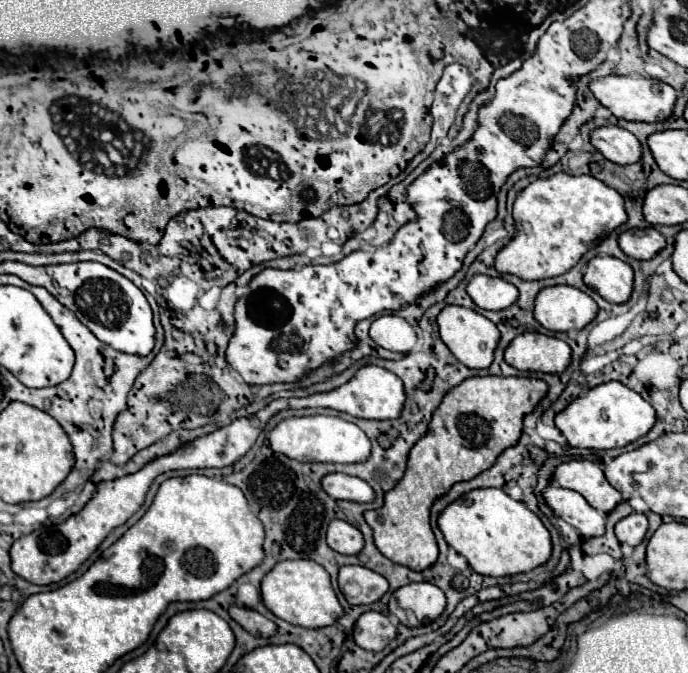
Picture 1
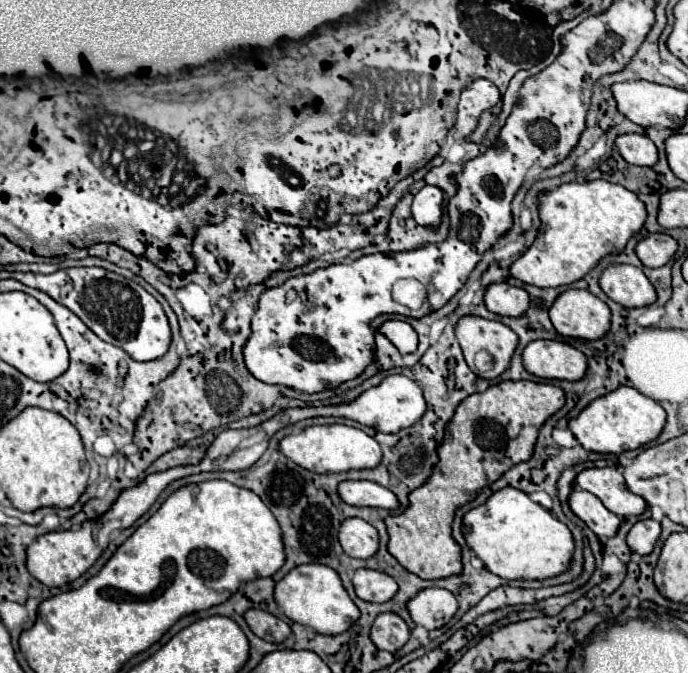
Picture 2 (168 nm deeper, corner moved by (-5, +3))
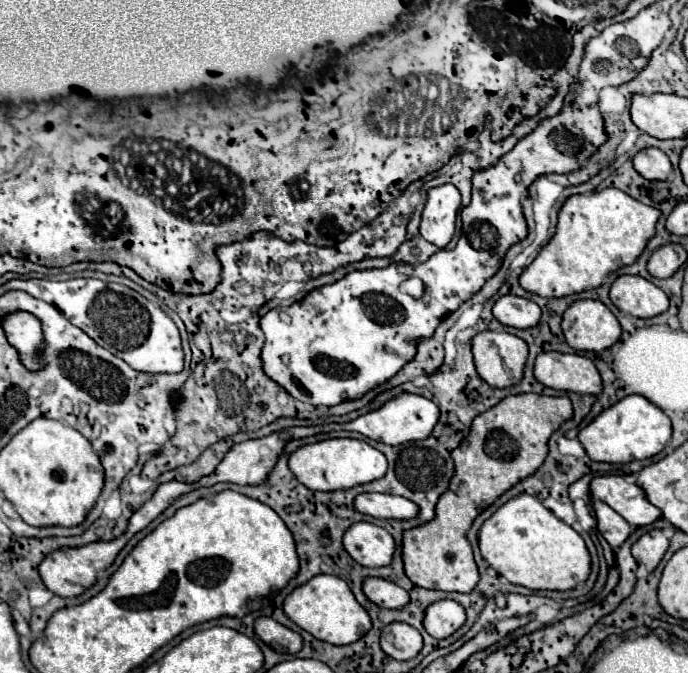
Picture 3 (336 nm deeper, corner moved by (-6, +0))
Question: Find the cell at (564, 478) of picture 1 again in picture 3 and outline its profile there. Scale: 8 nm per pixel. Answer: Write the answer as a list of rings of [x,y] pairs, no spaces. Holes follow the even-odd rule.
[[[597,476],[589,484],[591,494],[609,504],[631,526],[647,526],[661,516],[637,484],[627,482],[623,476]]]

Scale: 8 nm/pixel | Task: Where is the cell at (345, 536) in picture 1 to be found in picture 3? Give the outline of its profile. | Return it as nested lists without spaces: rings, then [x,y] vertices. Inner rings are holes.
[[[355,522],[347,528],[343,546],[361,566],[385,566],[393,556],[395,540],[385,528],[369,522]]]

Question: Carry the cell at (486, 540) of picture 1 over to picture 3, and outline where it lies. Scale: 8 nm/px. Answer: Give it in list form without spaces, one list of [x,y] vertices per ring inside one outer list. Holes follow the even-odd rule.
[[[521,494],[505,502],[483,522],[479,534],[481,556],[511,584],[531,590],[571,590],[583,584],[591,570],[591,558],[583,538],[535,496]]]

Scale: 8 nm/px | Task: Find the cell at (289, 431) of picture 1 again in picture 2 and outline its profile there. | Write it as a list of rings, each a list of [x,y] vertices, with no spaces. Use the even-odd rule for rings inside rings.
[[[314,425],[306,427],[298,435],[288,435],[280,441],[280,451],[296,465],[312,473],[344,473],[352,469],[372,469],[382,461],[380,445],[374,437],[366,435],[362,429],[348,425]]]

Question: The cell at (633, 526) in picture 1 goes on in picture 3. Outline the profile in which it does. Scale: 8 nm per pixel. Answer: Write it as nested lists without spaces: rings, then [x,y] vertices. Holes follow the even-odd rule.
[[[653,528],[649,532],[645,532],[633,546],[631,546],[631,552],[633,552],[633,558],[641,564],[645,564],[647,572],[653,572],[657,568],[657,564],[661,562],[665,550],[669,548],[669,540],[663,536],[661,530]]]

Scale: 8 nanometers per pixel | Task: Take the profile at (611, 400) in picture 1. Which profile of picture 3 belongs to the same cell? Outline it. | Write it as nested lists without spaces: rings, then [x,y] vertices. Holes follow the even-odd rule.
[[[631,394],[619,400],[617,404],[605,408],[599,416],[593,418],[589,426],[579,432],[579,442],[583,444],[587,456],[595,462],[613,462],[623,464],[631,460],[645,460],[659,454],[665,442],[671,438],[671,420],[657,408],[653,402],[643,396]]]

